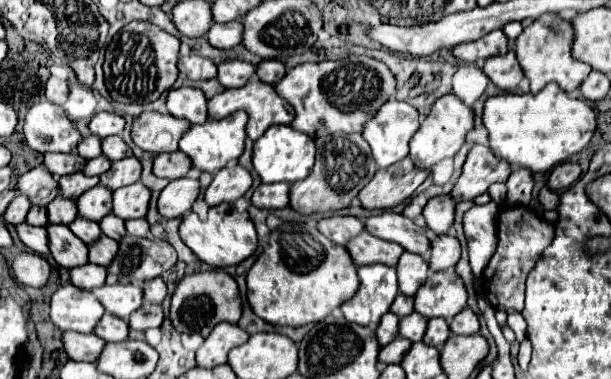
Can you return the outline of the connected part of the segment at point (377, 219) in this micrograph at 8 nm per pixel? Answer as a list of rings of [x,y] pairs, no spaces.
[[[387,211],[381,215],[373,215],[373,217],[365,219],[365,229],[379,239],[399,243],[409,253],[427,255],[431,249],[425,229],[415,225],[411,219],[407,219],[405,215],[399,215],[399,213]]]

